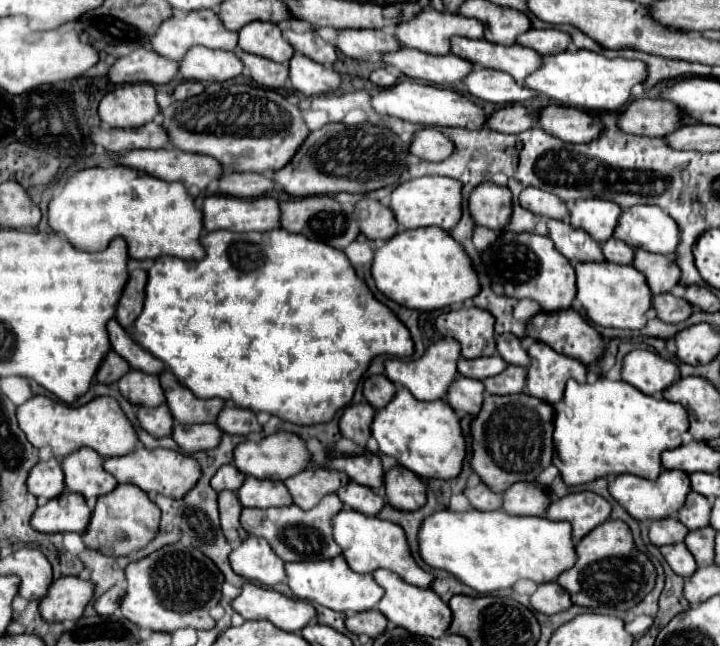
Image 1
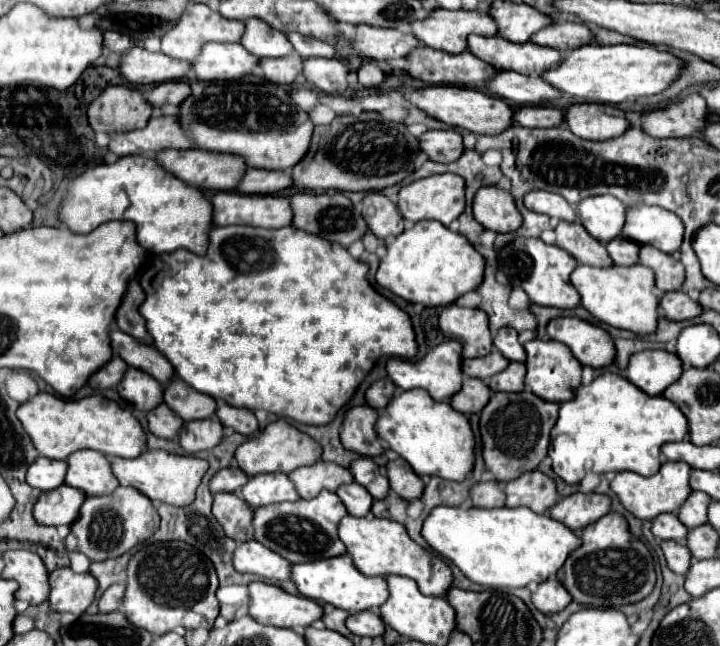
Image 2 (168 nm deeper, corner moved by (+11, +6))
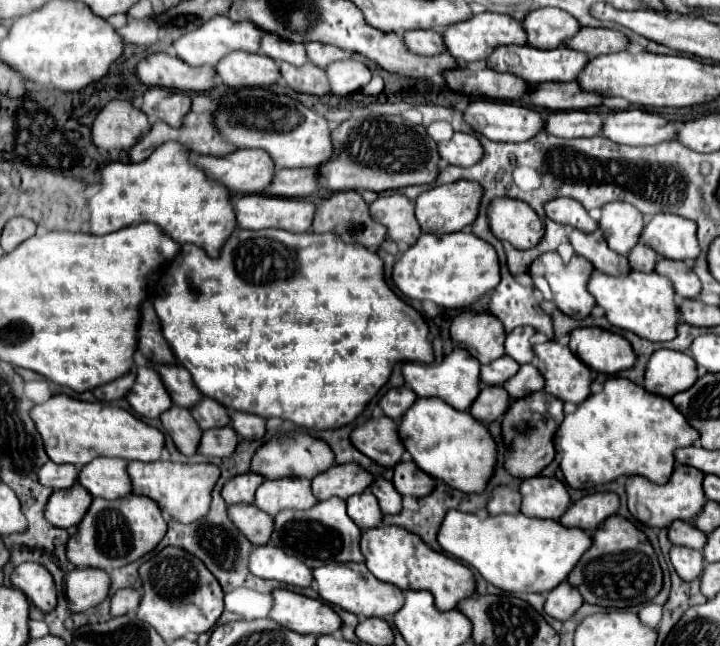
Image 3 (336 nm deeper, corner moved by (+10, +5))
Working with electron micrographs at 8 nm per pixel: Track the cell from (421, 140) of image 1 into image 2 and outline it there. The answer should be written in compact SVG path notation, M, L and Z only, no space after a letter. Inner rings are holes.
M430 130L420 136L420 148L434 162L452 162L464 152L462 136L456 130Z

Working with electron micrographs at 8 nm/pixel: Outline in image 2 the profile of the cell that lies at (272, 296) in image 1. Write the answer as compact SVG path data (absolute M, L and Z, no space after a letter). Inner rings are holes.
M216 226L210 232L210 246L206 256L196 256L194 252L180 248L172 254L160 254L154 260L160 260L160 266L158 266L160 270L150 270L140 278L140 284L148 294L144 304L140 306L140 314L148 320L148 332L154 338L154 346L172 362L172 366L176 368L176 374L186 384L230 406L248 408L248 410L266 410L276 416L296 420L300 424L322 426L336 418L338 410L344 404L348 404L356 388L372 372L374 364L382 356L414 358L418 352L410 316L404 310L400 310L394 302L390 302L388 298L384 298L374 290L374 286L366 278L368 264L352 258L352 254L344 246L336 242L328 242L322 236L308 234L294 226L284 226L278 230L266 230L266 228L254 228L254 226Z

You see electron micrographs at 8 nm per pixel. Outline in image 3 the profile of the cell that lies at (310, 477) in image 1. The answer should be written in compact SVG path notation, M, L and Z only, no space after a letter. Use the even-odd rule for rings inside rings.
M345 463L345 465L333 465L327 471L313 477L311 491L319 501L329 499L333 495L347 499L355 493L363 493L371 483L373 483L371 473L367 473L363 467L355 463Z

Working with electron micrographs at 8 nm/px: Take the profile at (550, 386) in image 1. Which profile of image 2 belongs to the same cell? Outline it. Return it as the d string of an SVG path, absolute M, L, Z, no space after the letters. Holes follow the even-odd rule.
M530 340L524 344L528 360L526 360L526 390L534 392L536 396L548 400L548 402L566 402L574 398L574 390L580 386L582 376L582 364L572 356L568 348L564 348L562 342L554 340Z

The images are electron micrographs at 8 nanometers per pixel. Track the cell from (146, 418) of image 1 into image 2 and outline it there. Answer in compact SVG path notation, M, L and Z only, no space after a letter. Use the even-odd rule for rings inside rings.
M160 404L156 410L148 412L148 428L156 436L172 440L172 438L178 438L182 420L166 404Z

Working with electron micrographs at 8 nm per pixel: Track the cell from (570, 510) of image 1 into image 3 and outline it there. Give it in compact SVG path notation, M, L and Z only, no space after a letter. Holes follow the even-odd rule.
M593 493L575 501L559 519L565 527L579 527L593 533L601 521L615 515L619 509L617 493Z

